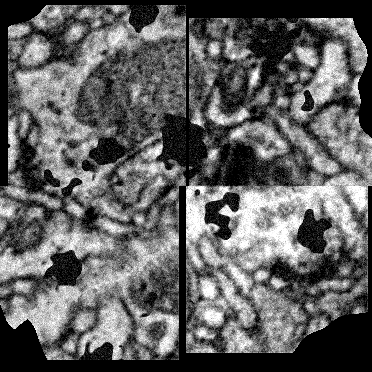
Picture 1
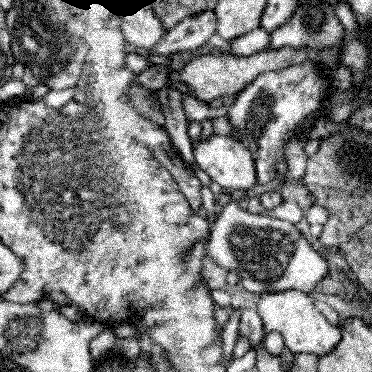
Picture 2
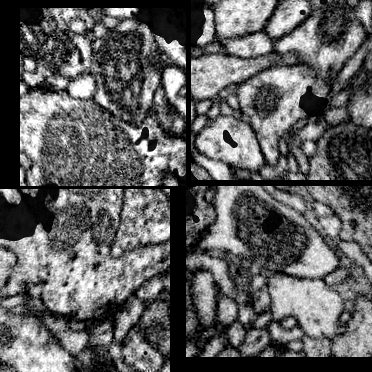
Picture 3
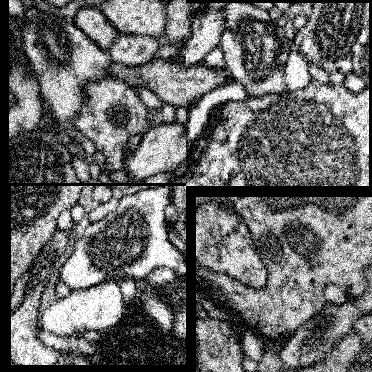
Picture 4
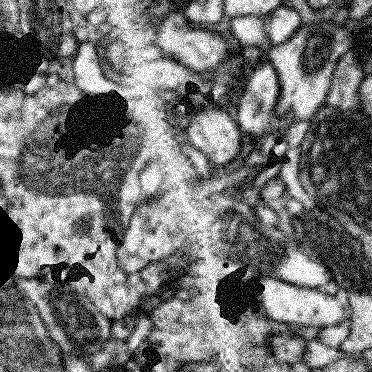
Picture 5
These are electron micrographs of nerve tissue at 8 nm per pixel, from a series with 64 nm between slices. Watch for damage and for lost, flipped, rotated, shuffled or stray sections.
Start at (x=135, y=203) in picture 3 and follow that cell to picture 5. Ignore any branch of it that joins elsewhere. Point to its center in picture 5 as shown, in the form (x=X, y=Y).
(x=156, y=231)

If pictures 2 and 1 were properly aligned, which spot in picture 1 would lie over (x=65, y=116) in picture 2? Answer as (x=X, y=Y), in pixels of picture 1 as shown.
(x=206, y=67)

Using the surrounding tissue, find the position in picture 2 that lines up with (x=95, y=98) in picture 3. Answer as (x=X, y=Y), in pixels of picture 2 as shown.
(x=78, y=98)

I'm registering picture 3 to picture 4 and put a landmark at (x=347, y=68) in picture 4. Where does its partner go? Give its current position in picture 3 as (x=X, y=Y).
(x=33, y=71)

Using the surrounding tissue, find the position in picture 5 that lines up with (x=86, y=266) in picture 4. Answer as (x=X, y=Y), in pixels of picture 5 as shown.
(x=296, y=267)

